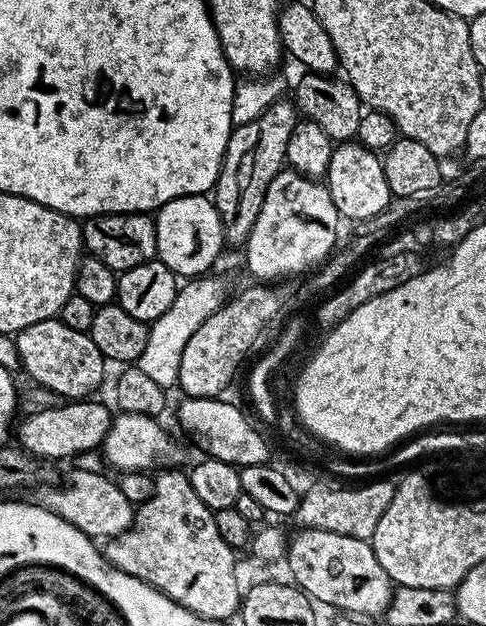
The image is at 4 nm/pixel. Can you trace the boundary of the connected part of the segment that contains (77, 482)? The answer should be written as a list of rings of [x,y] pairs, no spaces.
[[[75,471],[68,477],[67,483],[58,485],[40,486],[34,492],[34,502],[57,517],[69,521],[81,533],[96,541],[106,541],[114,535],[125,533],[135,521],[136,504],[121,493],[118,482],[114,478],[102,475],[99,471]]]

